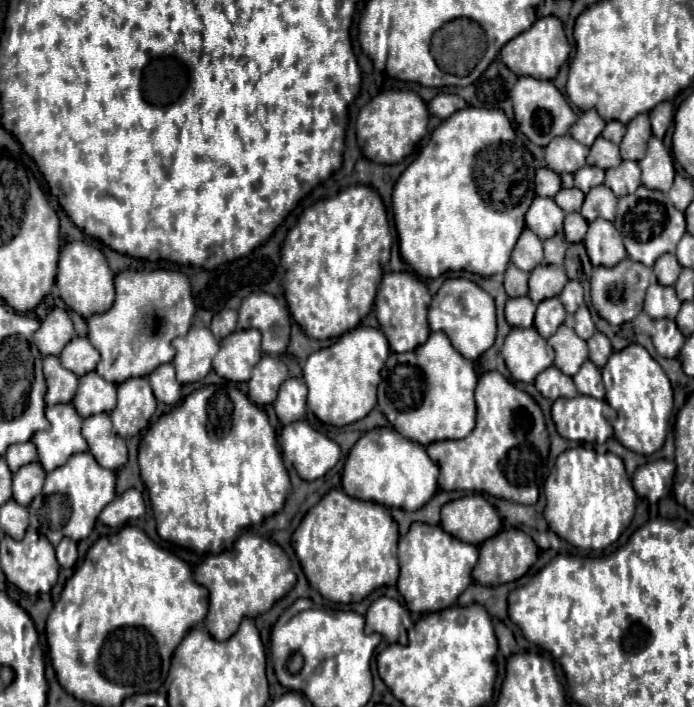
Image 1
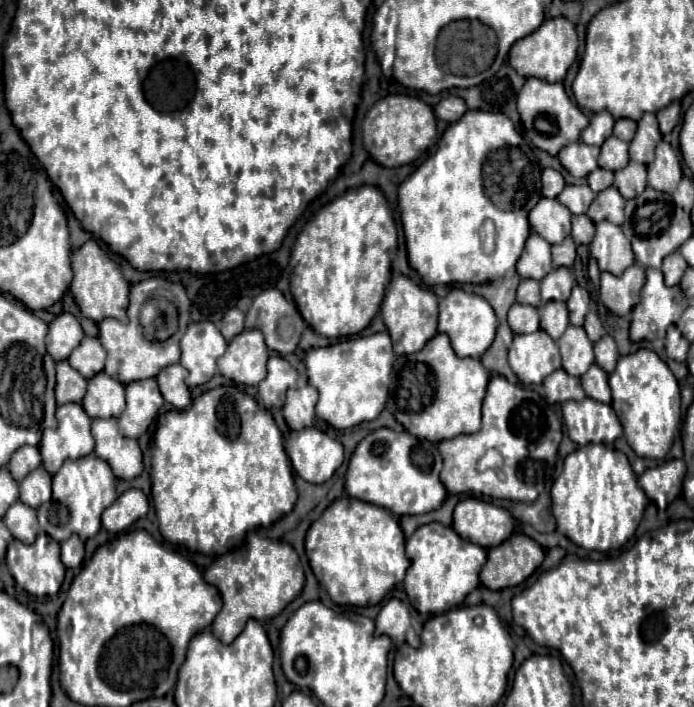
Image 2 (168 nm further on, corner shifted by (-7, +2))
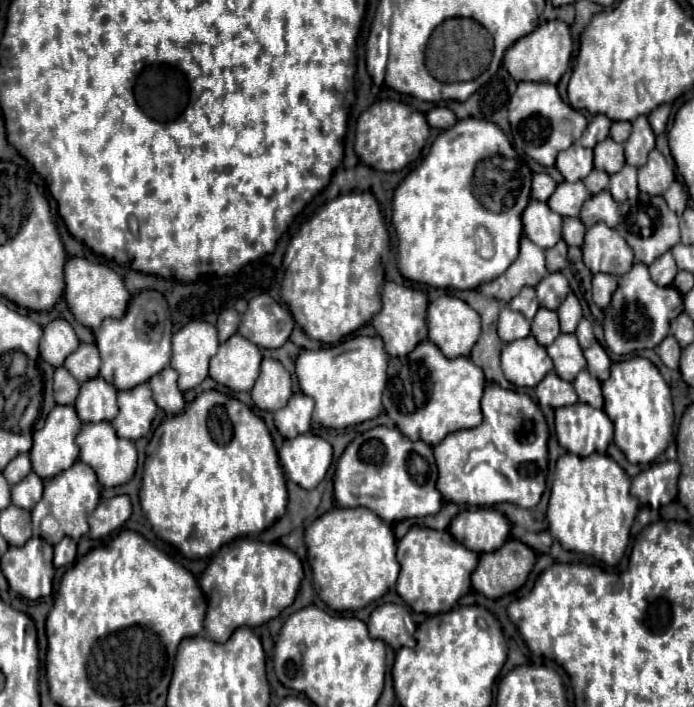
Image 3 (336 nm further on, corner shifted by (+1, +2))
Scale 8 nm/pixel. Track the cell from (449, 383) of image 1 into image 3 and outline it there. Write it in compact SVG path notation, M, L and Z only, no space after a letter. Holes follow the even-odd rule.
M425 340L403 358L389 362L389 380L383 392L383 408L395 426L411 440L423 440L429 446L439 444L447 434L475 428L481 422L481 396L485 388L485 376L471 358L449 360L441 350Z

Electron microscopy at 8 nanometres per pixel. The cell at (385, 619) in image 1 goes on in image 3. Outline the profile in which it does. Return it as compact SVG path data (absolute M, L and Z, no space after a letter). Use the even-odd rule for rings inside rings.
M381 604L371 612L367 622L371 638L379 638L391 648L414 648L416 641L414 632L417 625L412 619L411 612L405 605Z

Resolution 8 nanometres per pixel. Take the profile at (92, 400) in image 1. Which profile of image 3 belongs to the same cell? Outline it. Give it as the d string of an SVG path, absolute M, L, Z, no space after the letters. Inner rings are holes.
M101 376L91 378L81 384L75 410L81 422L111 422L117 414L117 390L113 384L105 382Z

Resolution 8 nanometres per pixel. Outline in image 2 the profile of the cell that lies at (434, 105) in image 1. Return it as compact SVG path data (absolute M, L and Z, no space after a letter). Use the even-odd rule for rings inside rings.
M459 96L443 98L443 100L435 106L435 116L437 116L439 120L445 120L445 122L457 122L465 112L467 112L467 106L465 106L465 102L463 102Z

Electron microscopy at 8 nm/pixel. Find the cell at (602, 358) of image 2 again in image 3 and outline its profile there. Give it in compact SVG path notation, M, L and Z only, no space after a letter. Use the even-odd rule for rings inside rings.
M593 342L585 350L585 360L587 360L587 370L591 370L591 374L595 374L595 378L599 378L601 382L609 378L611 360L599 342Z

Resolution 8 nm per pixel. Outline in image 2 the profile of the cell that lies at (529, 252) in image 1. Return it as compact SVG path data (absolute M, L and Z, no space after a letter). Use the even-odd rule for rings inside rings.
M533 232L527 238L525 250L517 262L517 274L519 274L519 278L543 280L551 270L553 270L553 266L551 266L551 244Z

